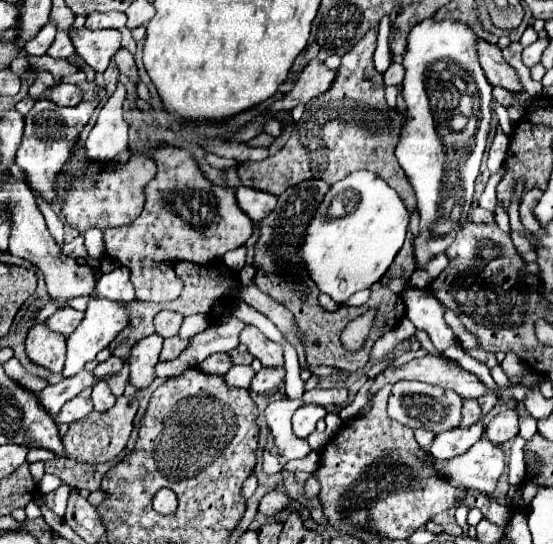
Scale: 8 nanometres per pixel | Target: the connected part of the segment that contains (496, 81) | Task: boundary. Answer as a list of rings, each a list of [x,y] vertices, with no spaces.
[[[477,39],[477,51],[479,51],[479,61],[483,67],[483,73],[491,85],[501,85],[513,93],[523,91],[515,69],[505,63],[501,49],[497,45]]]

